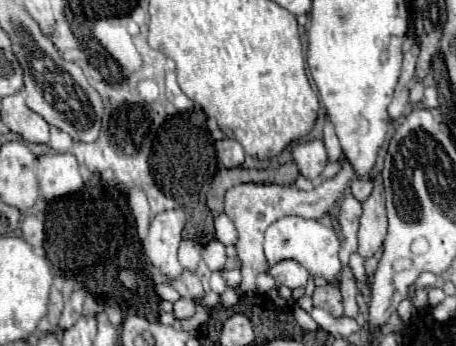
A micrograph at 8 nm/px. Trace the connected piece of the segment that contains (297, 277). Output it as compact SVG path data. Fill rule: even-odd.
M280 261L274 267L270 267L270 275L276 279L278 285L286 285L290 289L304 287L310 273L296 261Z

